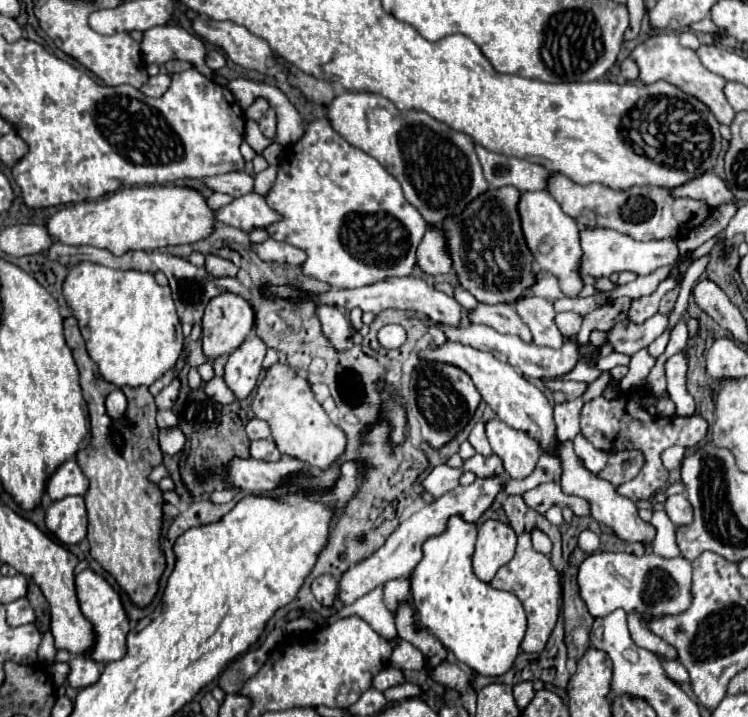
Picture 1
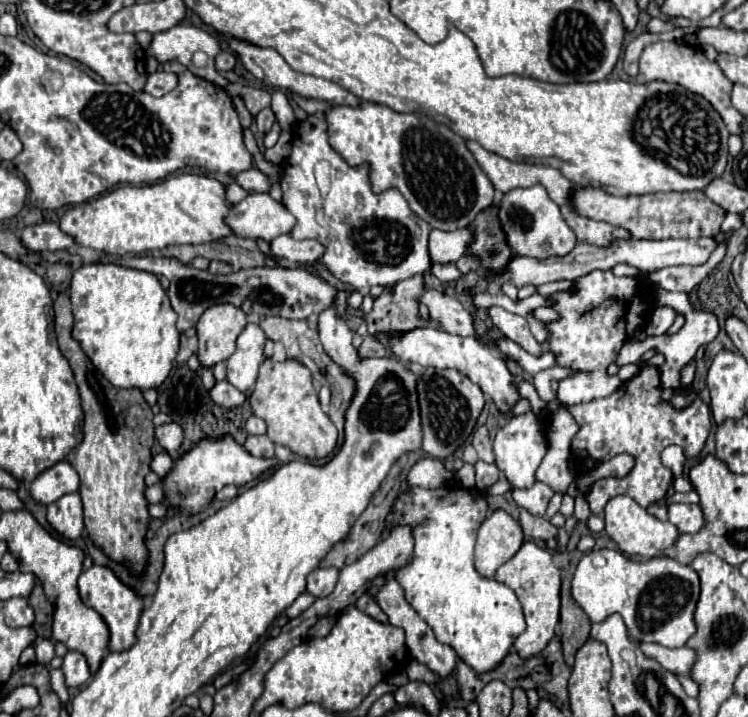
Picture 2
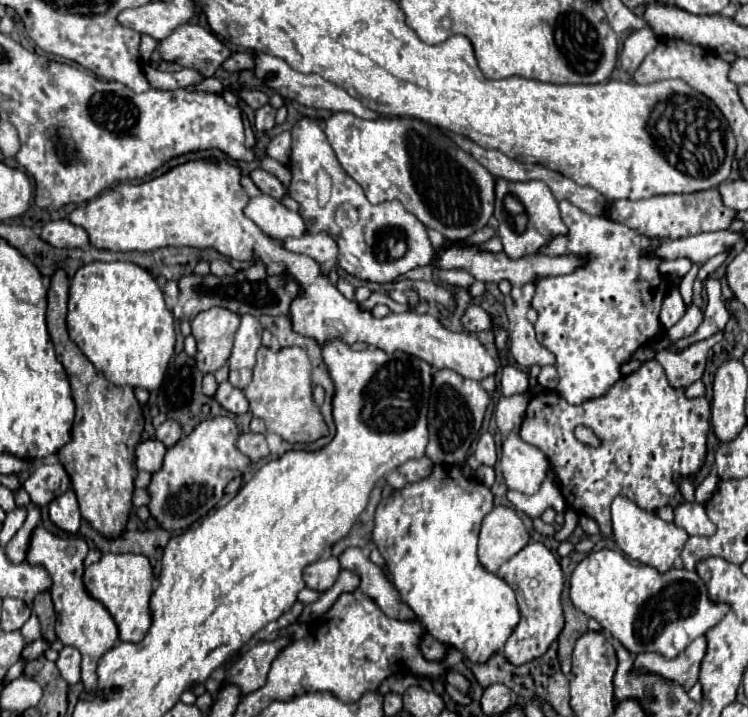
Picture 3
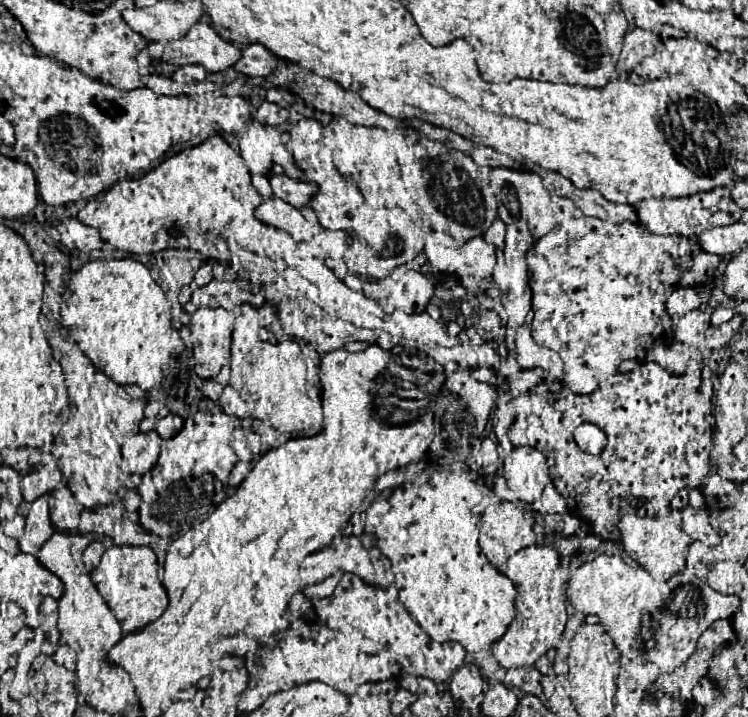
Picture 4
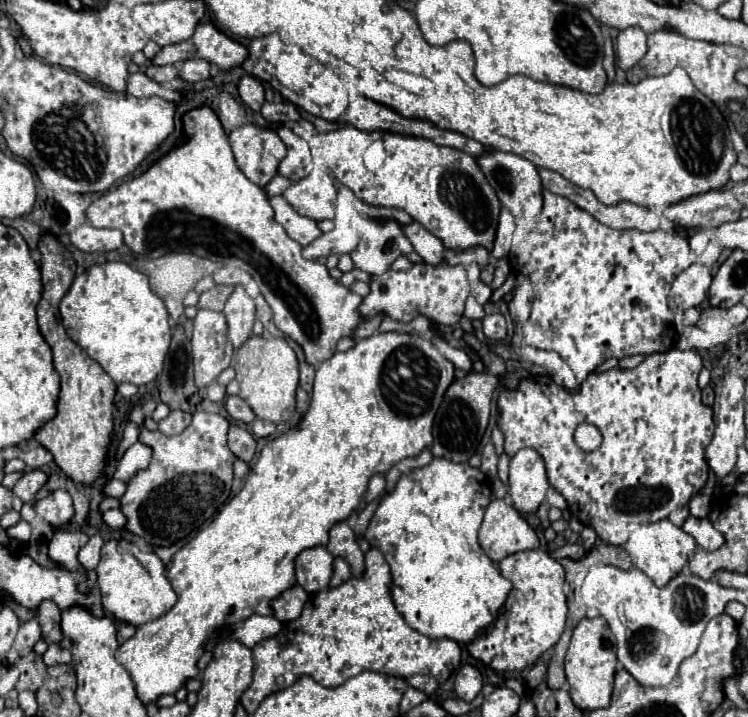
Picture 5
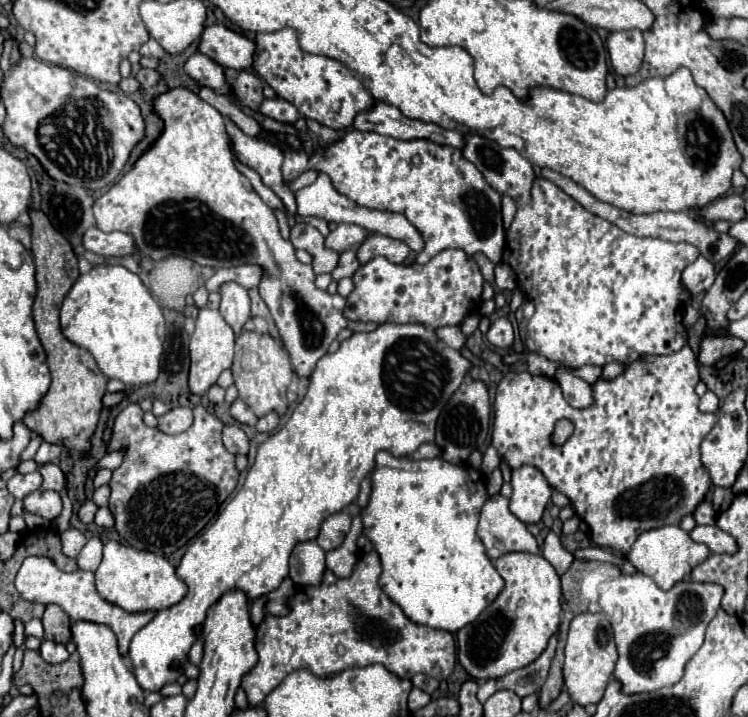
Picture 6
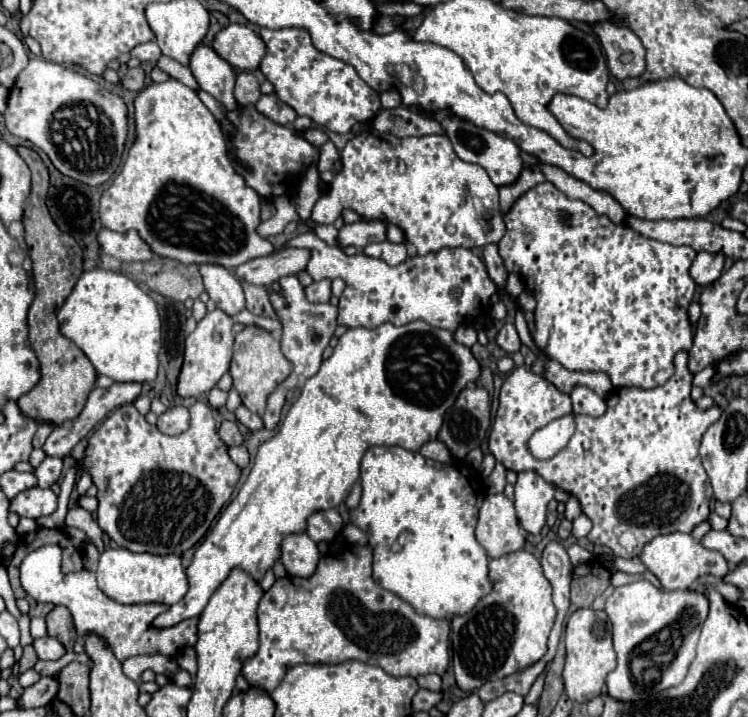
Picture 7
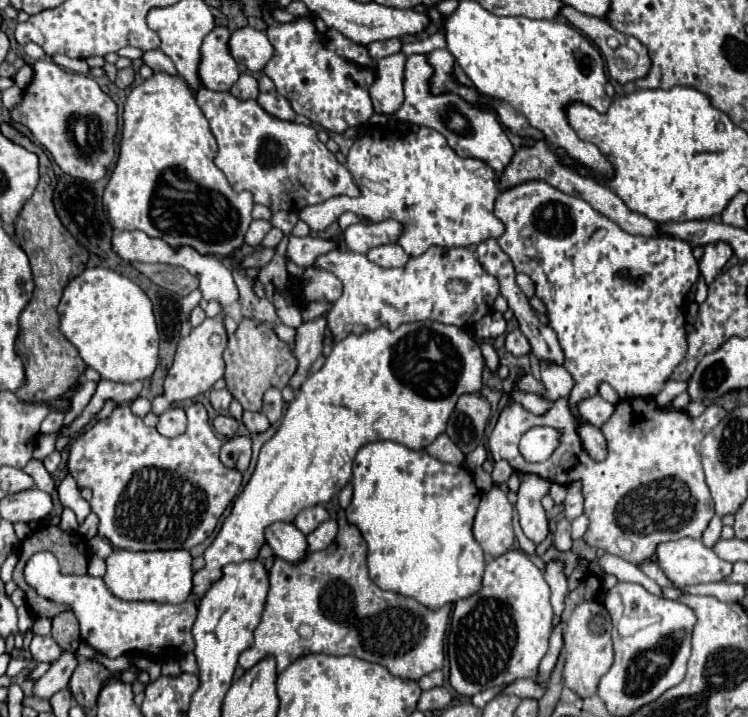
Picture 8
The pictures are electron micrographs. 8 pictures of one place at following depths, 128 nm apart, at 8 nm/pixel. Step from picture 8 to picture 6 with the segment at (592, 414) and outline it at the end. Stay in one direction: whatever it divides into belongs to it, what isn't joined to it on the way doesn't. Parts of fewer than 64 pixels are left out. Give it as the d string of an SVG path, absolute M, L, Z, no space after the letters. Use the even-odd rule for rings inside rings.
M558 370L554 380L560 384L564 398L568 400L570 406L576 406L578 410L592 406L592 386L588 382L584 382L582 378L578 378L566 370Z

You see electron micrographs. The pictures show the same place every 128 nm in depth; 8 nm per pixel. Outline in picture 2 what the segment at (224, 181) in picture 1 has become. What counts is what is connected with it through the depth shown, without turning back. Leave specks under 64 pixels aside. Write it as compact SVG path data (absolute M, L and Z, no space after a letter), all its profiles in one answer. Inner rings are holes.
M250 168L250 170L244 170L236 176L236 182L246 188L248 192L270 192L270 180L266 174L262 174L260 170L256 168Z

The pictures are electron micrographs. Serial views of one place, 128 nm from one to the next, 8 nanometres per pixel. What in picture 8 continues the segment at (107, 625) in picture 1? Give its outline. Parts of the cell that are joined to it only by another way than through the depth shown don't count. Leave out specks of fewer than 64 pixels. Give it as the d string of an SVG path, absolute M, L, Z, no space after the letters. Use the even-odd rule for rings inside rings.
M114 550L106 558L106 576L104 582L110 592L122 600L152 600L160 604L182 604L192 594L192 556L188 550L156 550L156 552L132 552L132 550Z

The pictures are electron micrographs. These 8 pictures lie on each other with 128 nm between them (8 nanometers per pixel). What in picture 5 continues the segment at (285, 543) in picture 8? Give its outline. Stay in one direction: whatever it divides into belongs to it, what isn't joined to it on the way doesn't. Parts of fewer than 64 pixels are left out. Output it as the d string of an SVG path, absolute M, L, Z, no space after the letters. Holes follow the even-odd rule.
M324 546L306 548L296 556L296 582L306 592L324 590L330 584L334 556Z

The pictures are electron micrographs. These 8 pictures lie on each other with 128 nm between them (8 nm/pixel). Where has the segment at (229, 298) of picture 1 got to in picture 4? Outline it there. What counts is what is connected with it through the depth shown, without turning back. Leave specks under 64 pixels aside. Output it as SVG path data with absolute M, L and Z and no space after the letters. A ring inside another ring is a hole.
M222 308L196 310L190 320L192 328L192 350L194 350L194 372L200 380L216 380L220 370L230 362L230 342L232 342L234 316Z

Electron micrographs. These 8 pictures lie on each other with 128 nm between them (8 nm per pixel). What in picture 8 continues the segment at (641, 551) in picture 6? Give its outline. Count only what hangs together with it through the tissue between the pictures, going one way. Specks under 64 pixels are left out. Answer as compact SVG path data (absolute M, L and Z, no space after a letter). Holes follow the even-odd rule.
M694 538L664 542L658 546L656 556L658 556L658 566L678 588L690 586L690 584L704 584L704 582L724 582L732 574L730 562L718 558L712 548L704 546L702 540L694 540Z

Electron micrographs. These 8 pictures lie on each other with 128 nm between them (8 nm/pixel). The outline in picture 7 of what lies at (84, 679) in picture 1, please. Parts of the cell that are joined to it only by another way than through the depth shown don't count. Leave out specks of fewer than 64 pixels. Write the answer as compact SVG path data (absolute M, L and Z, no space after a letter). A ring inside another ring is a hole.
M50 636L34 640L32 646L34 646L34 650L36 650L36 654L38 654L40 660L58 660L66 652L64 646L56 638L50 638Z

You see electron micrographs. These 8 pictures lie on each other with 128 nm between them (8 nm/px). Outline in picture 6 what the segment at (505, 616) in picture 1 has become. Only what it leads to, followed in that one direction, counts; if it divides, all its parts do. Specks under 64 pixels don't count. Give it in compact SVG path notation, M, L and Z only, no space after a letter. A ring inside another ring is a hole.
M380 450L374 458L370 482L370 500L360 518L364 536L380 554L382 590L412 622L448 632L460 630L504 586L476 536L480 508L488 500L484 476L478 470L456 466L442 458L396 458Z

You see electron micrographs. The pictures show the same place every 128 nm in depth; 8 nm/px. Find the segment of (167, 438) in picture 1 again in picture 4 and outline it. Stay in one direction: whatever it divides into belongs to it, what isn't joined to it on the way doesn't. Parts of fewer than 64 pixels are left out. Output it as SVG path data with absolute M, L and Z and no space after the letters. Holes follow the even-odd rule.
M168 414L166 418L162 418L162 422L158 426L158 434L162 438L172 438L182 426L184 426L184 420L182 418L178 418L176 414Z

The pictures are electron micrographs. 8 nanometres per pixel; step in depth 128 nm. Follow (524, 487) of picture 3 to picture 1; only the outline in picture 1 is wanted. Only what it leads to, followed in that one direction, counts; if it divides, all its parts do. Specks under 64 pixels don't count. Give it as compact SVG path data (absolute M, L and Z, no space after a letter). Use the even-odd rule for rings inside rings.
M500 420L486 422L486 434L492 452L504 462L504 470L508 476L522 480L532 474L536 458L540 458L542 454L542 446L540 442L536 442L536 438L532 438L524 430L510 428Z

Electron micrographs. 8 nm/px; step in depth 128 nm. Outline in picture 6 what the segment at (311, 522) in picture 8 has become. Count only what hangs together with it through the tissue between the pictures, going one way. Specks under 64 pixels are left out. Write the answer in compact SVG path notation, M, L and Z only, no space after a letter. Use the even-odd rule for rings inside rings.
M336 512L322 522L320 534L316 536L316 542L326 552L334 550L342 544L348 530L350 530L350 516L346 512Z

